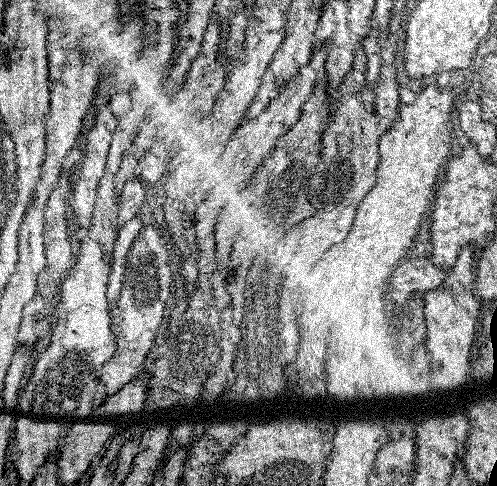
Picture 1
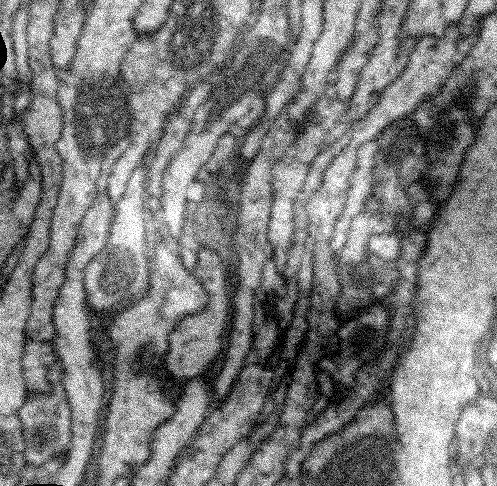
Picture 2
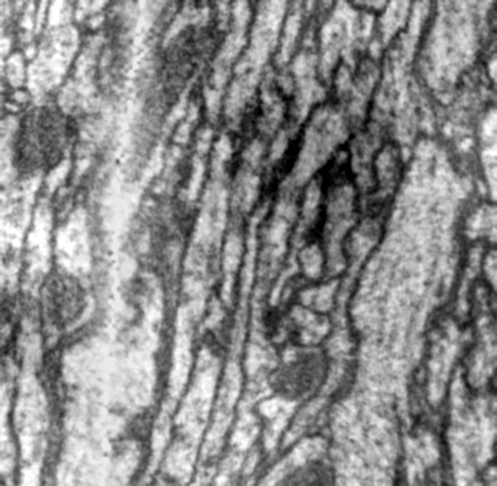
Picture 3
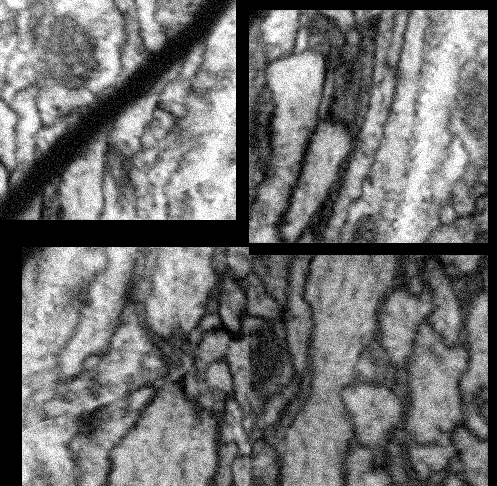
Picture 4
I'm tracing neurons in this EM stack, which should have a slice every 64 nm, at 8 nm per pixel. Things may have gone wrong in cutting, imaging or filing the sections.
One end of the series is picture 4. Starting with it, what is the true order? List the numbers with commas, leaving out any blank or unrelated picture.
4, 3, 2, 1

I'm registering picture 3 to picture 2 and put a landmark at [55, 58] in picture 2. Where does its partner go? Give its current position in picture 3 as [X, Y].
[3, 95]

